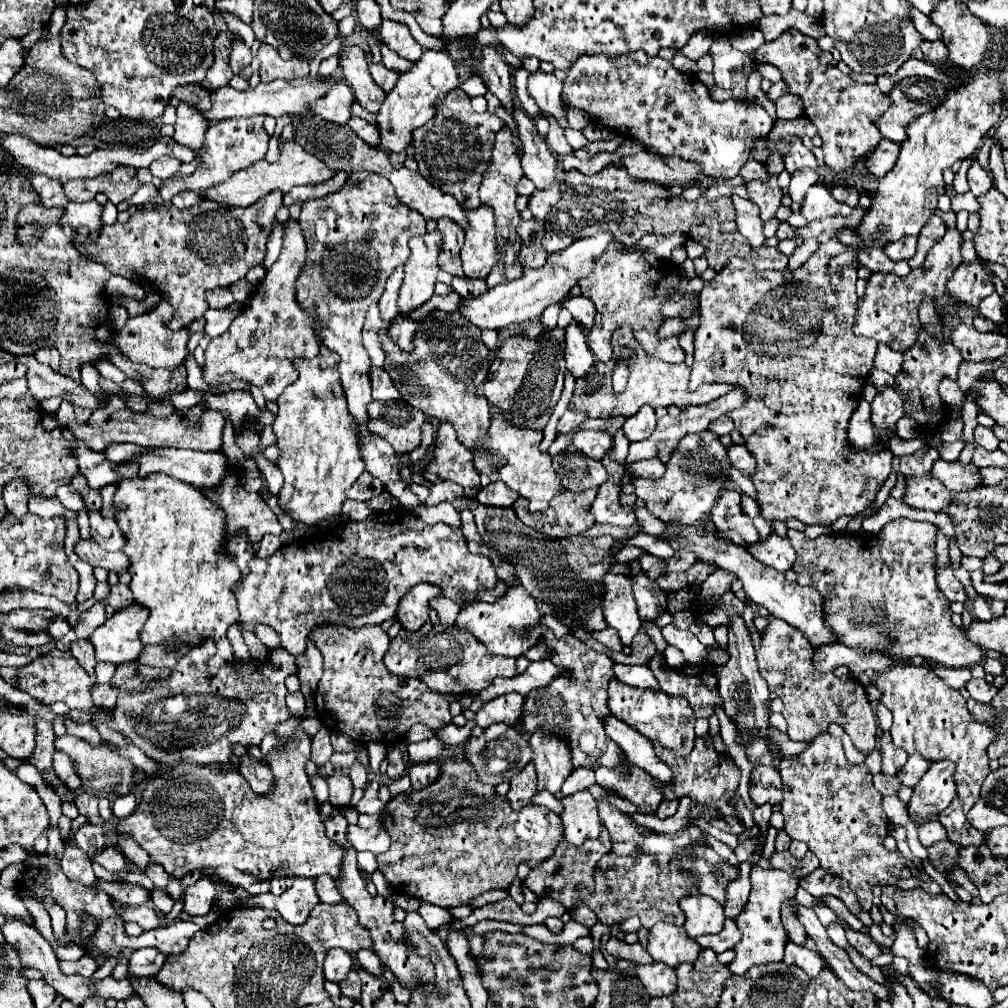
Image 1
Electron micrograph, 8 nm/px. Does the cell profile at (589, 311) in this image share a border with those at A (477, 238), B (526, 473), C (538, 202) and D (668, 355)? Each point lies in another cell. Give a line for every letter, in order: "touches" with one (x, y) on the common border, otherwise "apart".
A: apart
B: apart
C: apart
D: touches (596, 310)

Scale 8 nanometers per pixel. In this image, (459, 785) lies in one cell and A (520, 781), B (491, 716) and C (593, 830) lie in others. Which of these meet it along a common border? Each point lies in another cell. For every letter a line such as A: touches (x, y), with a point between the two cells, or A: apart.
A: touches (514, 808)
B: apart
C: touches (563, 825)

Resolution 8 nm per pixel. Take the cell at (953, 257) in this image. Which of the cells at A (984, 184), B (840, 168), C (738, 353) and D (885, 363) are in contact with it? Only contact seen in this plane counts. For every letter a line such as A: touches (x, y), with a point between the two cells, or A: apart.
A: apart
B: apart
C: touches (862, 336)
D: touches (890, 346)

